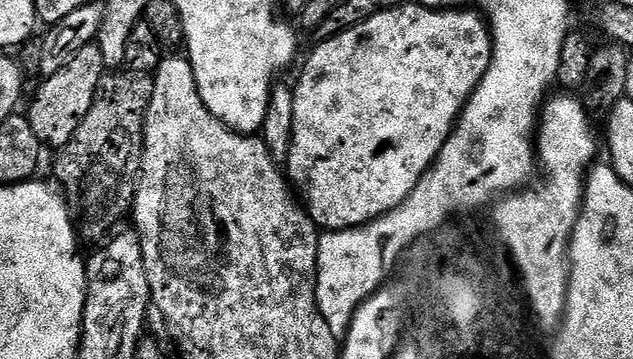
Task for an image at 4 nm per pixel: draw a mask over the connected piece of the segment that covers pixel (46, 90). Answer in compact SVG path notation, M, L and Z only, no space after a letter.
M93 42L82 46L66 66L62 66L53 76L43 81L44 85L36 92L32 105L26 109L26 115L30 126L34 126L34 134L38 134L41 145L59 150L74 138L74 130L86 118L90 106L94 102L94 94L100 85L100 79L106 75L106 69L102 60L102 53L97 43Z

